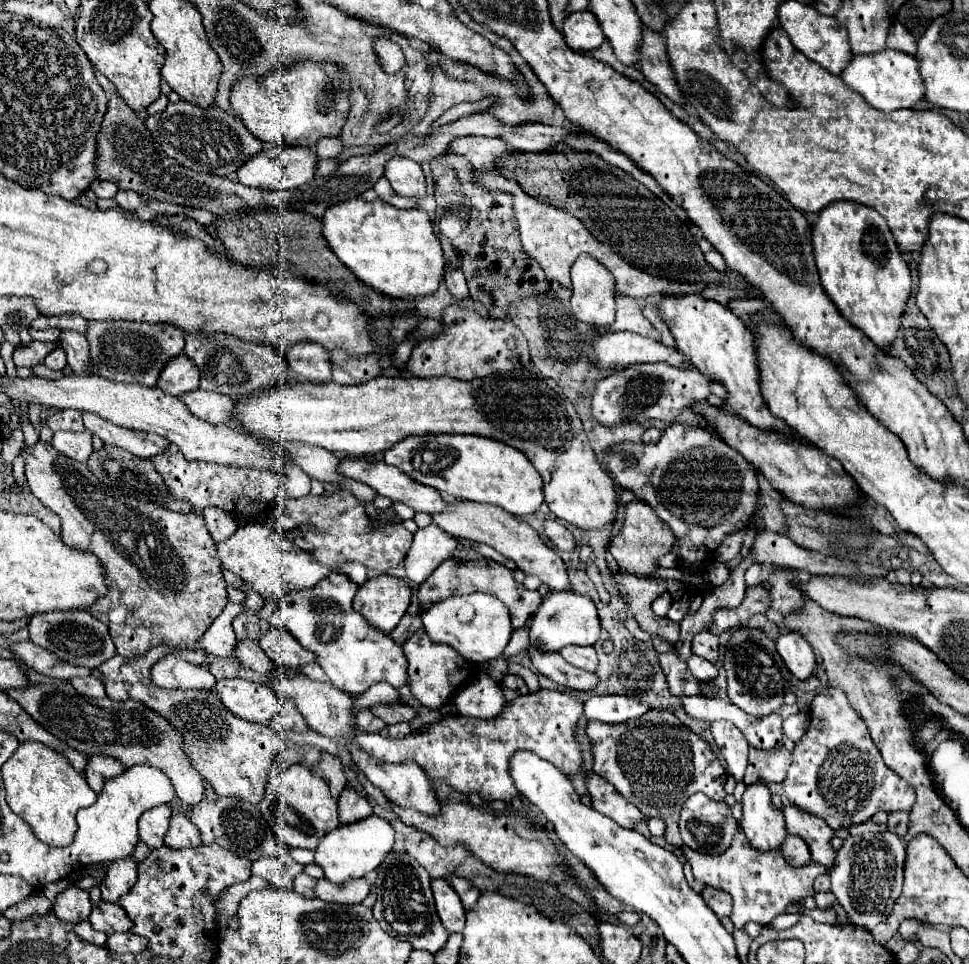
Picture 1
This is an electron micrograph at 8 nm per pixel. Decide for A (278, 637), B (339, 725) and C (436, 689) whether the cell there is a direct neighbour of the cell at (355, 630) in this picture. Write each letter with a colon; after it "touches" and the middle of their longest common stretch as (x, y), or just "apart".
A: touches (297, 640)
B: touches (339, 688)
C: touches (406, 664)

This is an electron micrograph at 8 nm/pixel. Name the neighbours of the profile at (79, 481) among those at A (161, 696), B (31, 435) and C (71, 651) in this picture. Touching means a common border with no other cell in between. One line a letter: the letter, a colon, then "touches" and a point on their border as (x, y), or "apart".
A: touches (145, 653)
B: touches (33, 444)
C: touches (107, 627)

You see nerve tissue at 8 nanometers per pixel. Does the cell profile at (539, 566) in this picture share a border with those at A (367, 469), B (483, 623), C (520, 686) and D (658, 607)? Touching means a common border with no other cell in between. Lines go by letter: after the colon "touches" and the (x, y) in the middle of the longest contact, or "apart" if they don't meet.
A: touches (443, 510)
B: apart
C: apart
D: apart

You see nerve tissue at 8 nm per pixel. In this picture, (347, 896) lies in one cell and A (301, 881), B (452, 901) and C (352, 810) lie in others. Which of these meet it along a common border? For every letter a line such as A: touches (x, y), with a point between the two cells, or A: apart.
A: touches (314, 889)
B: apart
C: apart

